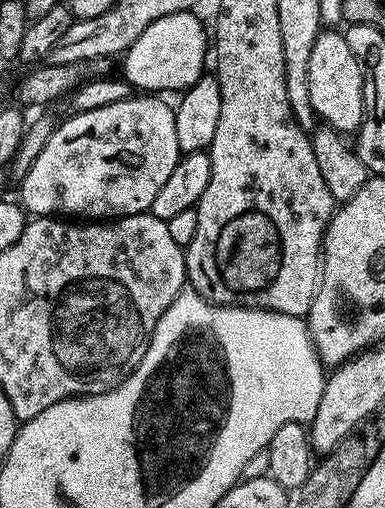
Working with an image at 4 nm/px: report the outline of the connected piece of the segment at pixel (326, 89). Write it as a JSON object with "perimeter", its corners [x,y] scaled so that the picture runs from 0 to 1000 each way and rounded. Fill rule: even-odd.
{"perimeter":[[[839,55],[826,67],[818,91],[810,93],[810,110],[800,116],[800,195],[810,195],[816,228],[839,248],[891,266],[927,264],[940,252],[940,232],[951,226],[940,126],[925,116],[925,108],[914,108],[914,93],[904,93],[904,77],[875,55]]]}

